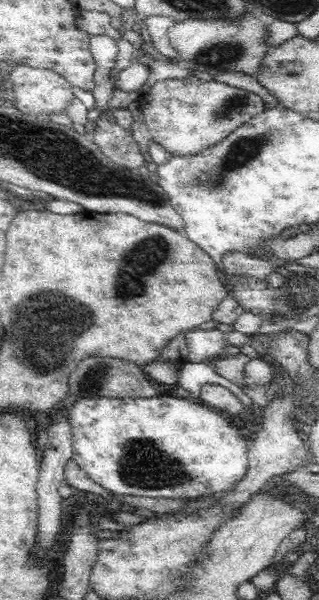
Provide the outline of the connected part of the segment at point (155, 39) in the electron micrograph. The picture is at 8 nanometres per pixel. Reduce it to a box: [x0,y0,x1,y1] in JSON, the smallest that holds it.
[144,16,177,60]

